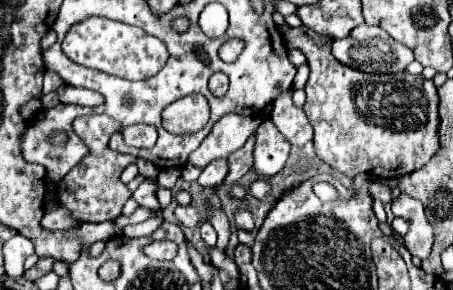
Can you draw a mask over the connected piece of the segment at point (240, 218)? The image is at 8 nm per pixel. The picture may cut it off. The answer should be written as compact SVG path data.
M246 208L236 210L236 212L234 212L234 224L236 224L238 228L242 228L242 230L252 232L252 230L254 230L254 216L252 216L252 212L248 212Z

